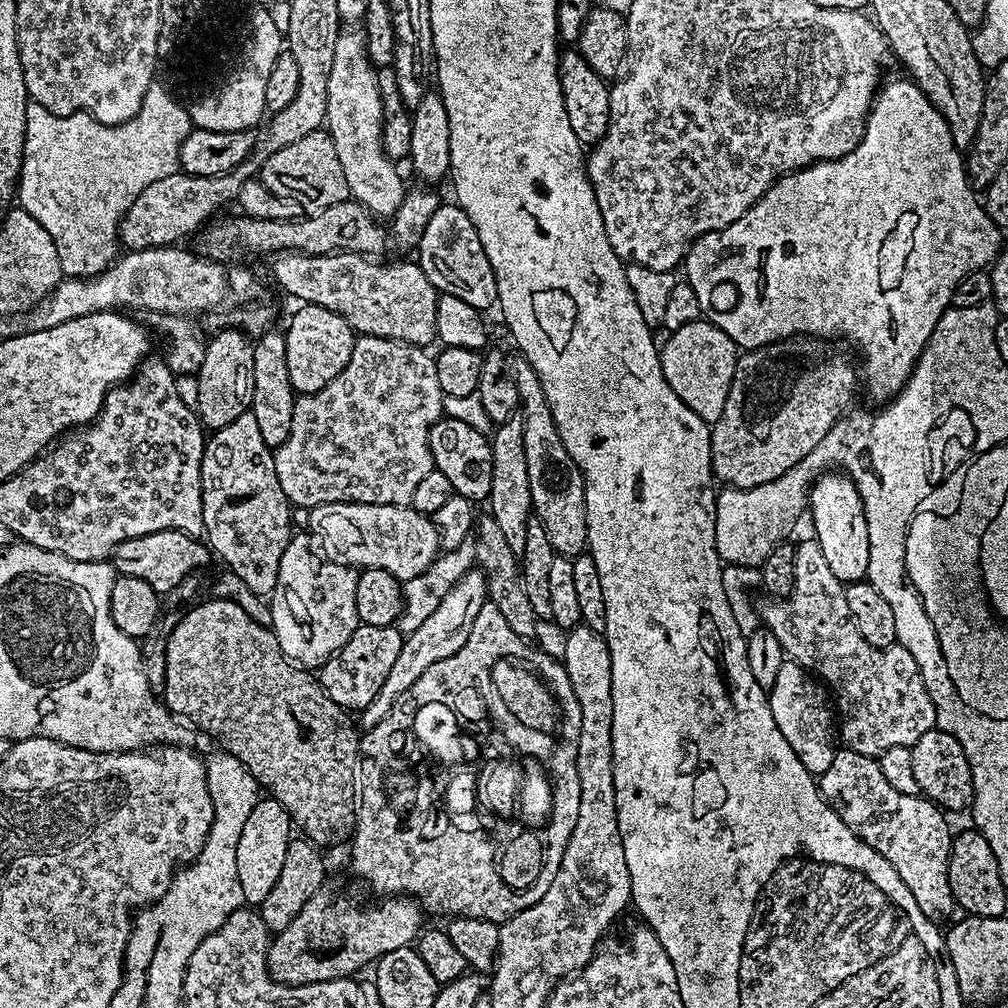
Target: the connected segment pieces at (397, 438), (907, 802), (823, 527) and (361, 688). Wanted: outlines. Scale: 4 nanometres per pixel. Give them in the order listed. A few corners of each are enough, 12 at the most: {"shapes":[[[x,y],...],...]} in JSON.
{"shapes":[[[357,335],[274,449],[289,504],[411,505],[445,415],[419,344]],[[840,746],[818,778],[926,918],[957,906],[953,829],[940,805]],[[849,475],[812,486],[814,539],[834,578],[870,566],[863,502]],[[361,624],[319,669],[345,710],[369,706],[405,633]]]}

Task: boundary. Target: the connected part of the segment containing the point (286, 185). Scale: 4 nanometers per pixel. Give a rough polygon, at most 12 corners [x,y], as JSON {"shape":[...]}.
{"shape":[[324,130],[270,154],[258,178],[308,214],[350,196]]}

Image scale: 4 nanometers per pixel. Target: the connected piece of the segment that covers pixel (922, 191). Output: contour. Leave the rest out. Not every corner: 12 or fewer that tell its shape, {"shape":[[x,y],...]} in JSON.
{"shape":[[911,78],[682,261],[740,350],[904,390],[1005,233]]}

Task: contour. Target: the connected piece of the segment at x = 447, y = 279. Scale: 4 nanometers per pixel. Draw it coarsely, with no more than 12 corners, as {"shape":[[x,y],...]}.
{"shape":[[459,204],[430,214],[420,269],[481,310],[498,282]]}

